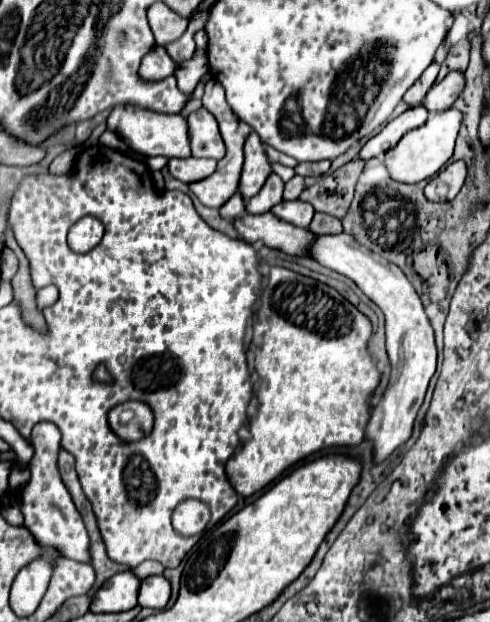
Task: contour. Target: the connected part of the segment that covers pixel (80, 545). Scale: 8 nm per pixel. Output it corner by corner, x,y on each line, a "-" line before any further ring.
39,422
33,428
33,448
35,456
29,464
31,480
19,494
19,508
25,516
25,526
37,536
37,540
47,546
55,548
61,556
77,560
77,562
91,562
89,554
89,534
85,530
85,524
81,520
81,514
77,512
71,494
67,492
65,484
61,482
59,470
57,470
57,452
59,452
61,432
51,422

